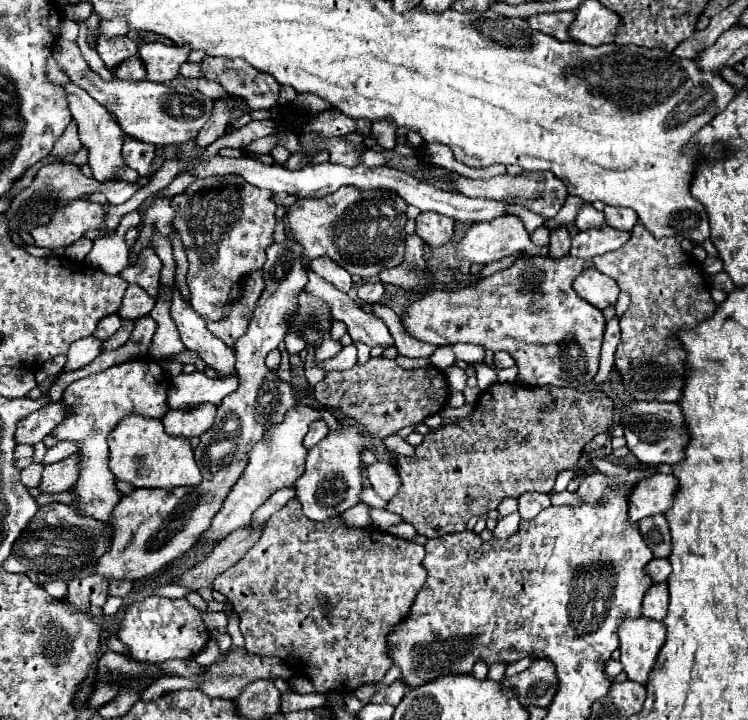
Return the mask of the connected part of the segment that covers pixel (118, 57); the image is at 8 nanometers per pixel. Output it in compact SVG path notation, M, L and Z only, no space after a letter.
M100 35L96 41L96 51L102 57L102 61L106 63L108 69L114 69L114 65L118 65L120 61L124 61L126 57L136 55L138 45L130 39L130 37L104 37Z

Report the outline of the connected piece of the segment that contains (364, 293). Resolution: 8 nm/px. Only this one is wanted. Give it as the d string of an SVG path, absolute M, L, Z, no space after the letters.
M364 283L358 287L358 297L364 303L378 303L382 299L382 293L384 293L382 283Z

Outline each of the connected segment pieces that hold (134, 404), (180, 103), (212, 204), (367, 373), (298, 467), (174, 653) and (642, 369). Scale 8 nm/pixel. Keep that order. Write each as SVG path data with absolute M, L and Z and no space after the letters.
M144 357L142 361L126 361L102 373L80 379L72 383L62 397L64 403L72 407L72 415L66 417L66 421L62 421L52 431L52 435L58 441L64 441L64 439L78 441L80 453L84 455L80 481L72 489L80 497L74 503L74 507L82 515L90 515L102 521L104 525L108 525L110 535L112 535L110 509L118 505L118 501L122 499L122 493L116 489L114 485L116 479L108 471L108 449L106 449L108 433L122 421L122 417L128 417L128 415L162 419L166 415L166 397L168 397L168 381L166 381L164 369L152 357Z
M58 39L56 45L58 47L54 47L54 59L64 67L72 83L82 87L90 97L94 97L100 105L104 105L120 123L124 135L136 141L152 145L180 145L184 141L196 139L202 125L210 119L214 101L198 91L190 91L186 87L170 87L152 81L120 81L120 79L102 81L102 77L88 67L74 41Z
M222 175L222 177L206 177L188 185L182 193L172 197L170 205L174 209L174 227L182 237L186 255L188 255L188 287L190 287L190 305L204 319L218 321L222 319L224 305L230 293L230 287L250 275L250 271L258 269L266 261L266 247L274 243L274 227L276 227L276 203L270 201L272 193L266 189L258 189L248 185L238 175Z
M378 357L346 371L330 371L316 383L314 397L326 409L338 409L342 415L356 419L372 439L384 439L406 425L422 423L428 415L438 413L446 405L448 387L444 375L434 367L406 371L396 361Z
M296 405L294 409L290 409L290 413L286 413L286 421L282 425L274 425L274 429L270 429L270 443L268 441L260 441L258 445L254 445L254 449L250 451L250 461L242 473L242 477L238 479L238 483L234 485L234 489L228 493L222 509L216 513L216 517L212 519L212 525L206 529L206 533L200 535L198 545L216 545L220 543L228 533L232 533L234 529L246 527L252 521L252 513L278 489L282 487L290 487L304 469L304 461L306 461L306 447L302 445L304 435L308 433L308 427L312 421L322 419L322 415L306 405Z
M146 597L134 603L124 615L118 639L130 649L130 655L146 663L164 663L170 659L190 659L198 655L208 643L208 627L200 611L188 599Z
M640 223L632 229L632 237L628 239L628 243L622 245L622 249L616 249L614 253L608 253L606 257L596 257L594 267L610 275L620 285L620 291L626 291L632 297L630 307L620 319L622 337L620 337L620 345L616 349L616 361L614 361L616 369L622 375L628 395L632 399L642 399L642 401L678 401L682 393L686 353L672 335L678 329L700 325L704 319L712 317L716 311L716 305L714 305L714 299L710 297L708 283L706 283L702 269L694 263L690 255L682 251L678 237L656 239Z

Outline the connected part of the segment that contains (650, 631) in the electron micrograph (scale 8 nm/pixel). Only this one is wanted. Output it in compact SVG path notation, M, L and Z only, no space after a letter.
M646 617L630 619L622 623L618 635L620 635L620 651L622 651L620 661L624 665L628 679L644 685L664 645L664 637L666 637L664 623L650 621Z

